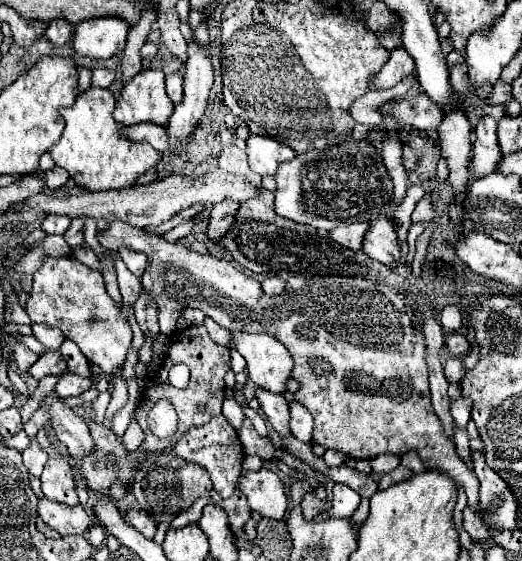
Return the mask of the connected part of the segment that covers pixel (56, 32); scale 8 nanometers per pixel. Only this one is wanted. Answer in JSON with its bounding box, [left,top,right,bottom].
[44,19,74,45]

